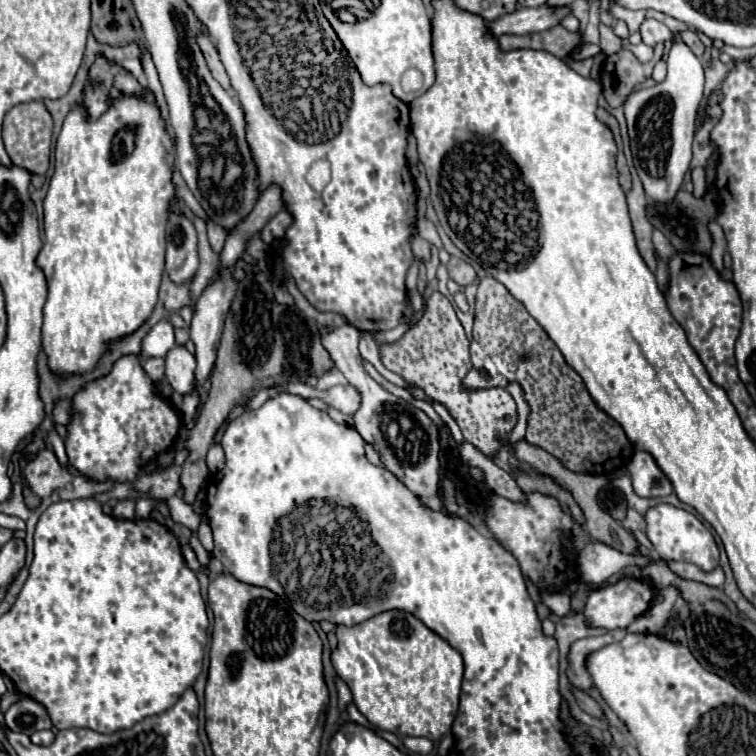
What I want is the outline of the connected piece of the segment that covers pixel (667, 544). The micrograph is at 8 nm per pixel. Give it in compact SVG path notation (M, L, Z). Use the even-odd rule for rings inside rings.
M661 503L645 513L645 535L653 543L655 553L665 561L685 561L709 573L719 565L719 549L711 531L689 511Z

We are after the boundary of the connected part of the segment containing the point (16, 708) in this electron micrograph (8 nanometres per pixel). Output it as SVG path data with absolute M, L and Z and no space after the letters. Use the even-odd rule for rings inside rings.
M21 699L13 703L5 711L5 723L11 731L33 735L35 731L51 729L51 719L45 711L45 707L33 699Z

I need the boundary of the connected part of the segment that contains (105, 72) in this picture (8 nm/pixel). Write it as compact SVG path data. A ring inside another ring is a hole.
M99 53L89 69L89 83L81 97L81 105L85 107L89 121L93 121L93 117L101 117L109 109L111 101L123 95L143 97L143 87L131 71Z

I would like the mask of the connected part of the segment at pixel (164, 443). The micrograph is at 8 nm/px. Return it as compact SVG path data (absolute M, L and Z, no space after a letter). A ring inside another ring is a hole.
M137 357L119 359L105 379L77 393L73 409L75 417L65 439L69 463L95 481L137 479L143 465L175 443L181 427L179 413L157 395Z

